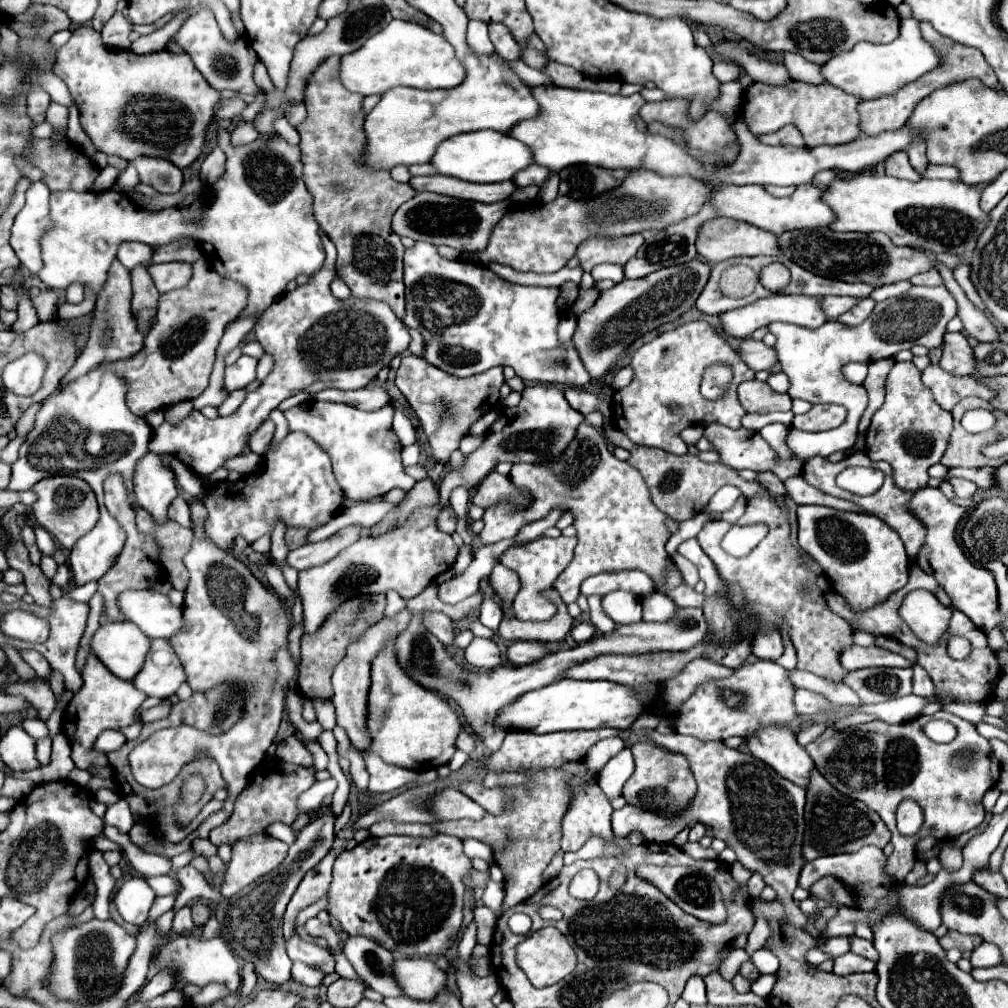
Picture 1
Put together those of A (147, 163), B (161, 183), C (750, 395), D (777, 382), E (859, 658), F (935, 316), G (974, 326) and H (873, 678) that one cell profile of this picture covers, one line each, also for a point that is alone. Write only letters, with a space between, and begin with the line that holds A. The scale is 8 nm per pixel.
A B
C
D
E
F
G
H

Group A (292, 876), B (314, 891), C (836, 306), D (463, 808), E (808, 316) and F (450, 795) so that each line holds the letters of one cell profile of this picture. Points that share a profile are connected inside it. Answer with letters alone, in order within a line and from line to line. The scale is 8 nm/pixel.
A
B
C
D F
E

